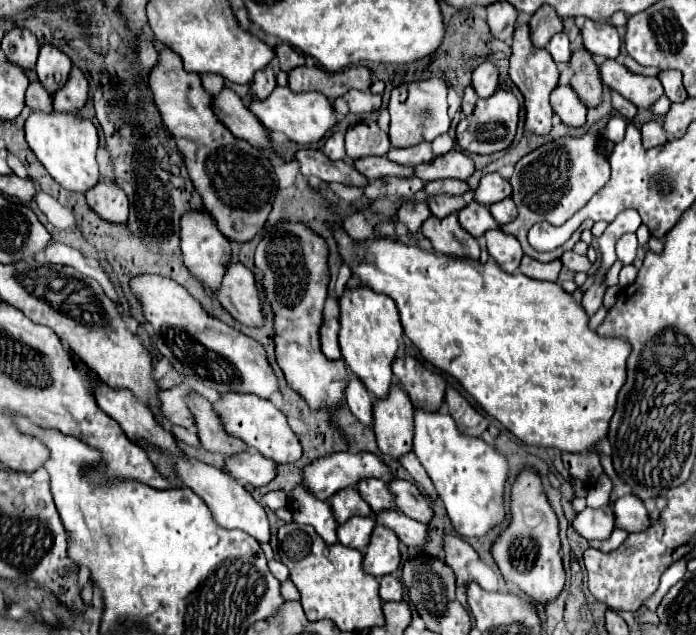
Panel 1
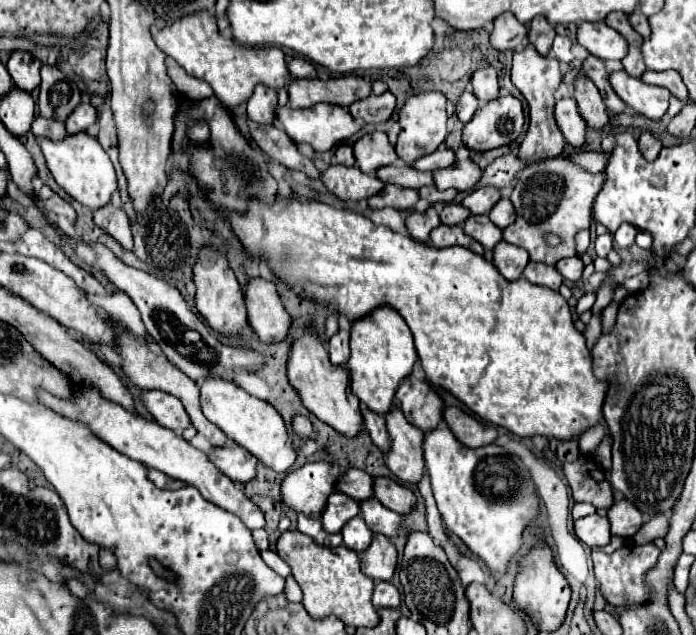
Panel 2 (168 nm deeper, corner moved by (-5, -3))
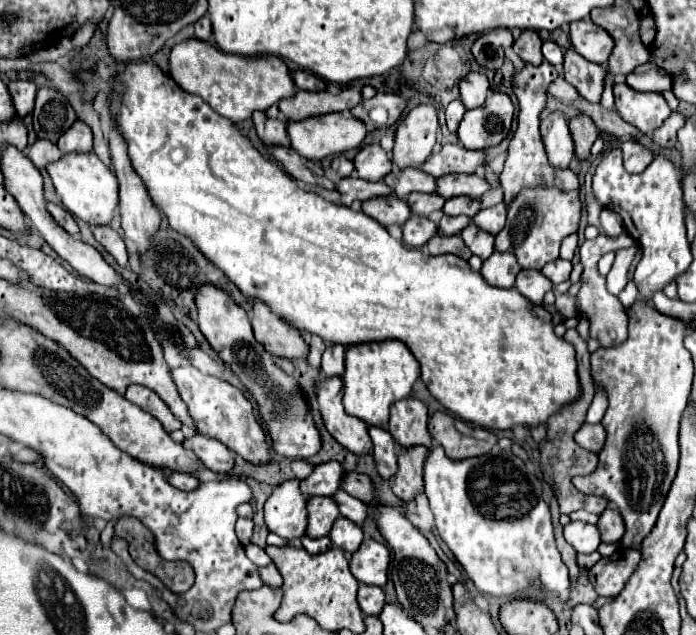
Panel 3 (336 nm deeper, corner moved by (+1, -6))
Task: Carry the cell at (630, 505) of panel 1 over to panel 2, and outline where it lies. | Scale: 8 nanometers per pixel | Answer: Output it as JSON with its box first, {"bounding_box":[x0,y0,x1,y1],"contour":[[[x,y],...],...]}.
{"bounding_box":[607,498,643,538],"contour":[[[625,498],[609,508],[607,518],[611,524],[611,532],[621,538],[631,538],[643,526],[643,514]]]}

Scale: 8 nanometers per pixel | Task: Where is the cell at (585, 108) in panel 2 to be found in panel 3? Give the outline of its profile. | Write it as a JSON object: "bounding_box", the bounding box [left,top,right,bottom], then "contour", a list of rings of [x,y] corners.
{"bounding_box":[569,115,599,159],"contour":[[[577,115],[569,121],[569,129],[571,129],[573,141],[575,141],[575,155],[579,159],[587,159],[591,145],[599,137],[597,125],[593,123],[593,119],[589,115]]]}

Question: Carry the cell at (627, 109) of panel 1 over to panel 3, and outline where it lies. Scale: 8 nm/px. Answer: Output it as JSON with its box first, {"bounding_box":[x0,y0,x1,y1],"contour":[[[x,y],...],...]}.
{"bounding_box":[565,49,605,103],"contour":[[[575,49],[565,51],[565,79],[591,103],[601,101],[605,67],[587,61]]]}

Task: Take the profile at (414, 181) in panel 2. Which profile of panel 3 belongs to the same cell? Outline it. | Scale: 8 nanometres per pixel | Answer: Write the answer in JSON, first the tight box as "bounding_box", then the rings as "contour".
{"bounding_box":[383,169,435,197],"contour":[[[399,169],[399,171],[391,171],[389,175],[385,175],[383,179],[391,189],[395,189],[395,185],[399,183],[399,197],[407,197],[411,191],[421,191],[421,193],[433,193],[435,191],[435,179],[427,173],[423,173],[421,169]]]}

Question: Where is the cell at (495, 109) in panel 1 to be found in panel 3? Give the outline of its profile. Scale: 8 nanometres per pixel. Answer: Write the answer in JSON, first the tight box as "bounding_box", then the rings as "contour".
{"bounding_box":[459,93,513,149],"contour":[[[491,93],[483,107],[465,113],[459,125],[459,141],[465,149],[487,149],[499,145],[513,121],[513,103],[505,93]]]}

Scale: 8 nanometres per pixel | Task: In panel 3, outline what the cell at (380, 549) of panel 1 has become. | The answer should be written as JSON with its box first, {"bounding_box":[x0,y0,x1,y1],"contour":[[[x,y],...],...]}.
{"bounding_box":[349,537,391,587],"contour":[[[365,537],[361,547],[353,553],[353,559],[349,565],[351,565],[353,577],[359,583],[383,587],[387,583],[389,561],[391,561],[389,549],[381,543],[377,543],[375,539]]]}

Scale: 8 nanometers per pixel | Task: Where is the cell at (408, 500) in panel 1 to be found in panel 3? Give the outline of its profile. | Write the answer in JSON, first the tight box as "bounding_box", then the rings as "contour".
{"bounding_box":[343,473,375,503],"contour":[[[347,473],[343,479],[343,491],[347,491],[349,495],[361,499],[363,503],[373,503],[375,501],[375,487],[369,475],[361,475],[361,473]]]}

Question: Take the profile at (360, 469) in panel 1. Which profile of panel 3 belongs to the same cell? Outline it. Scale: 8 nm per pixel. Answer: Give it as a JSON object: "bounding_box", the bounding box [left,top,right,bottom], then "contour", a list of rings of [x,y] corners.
{"bounding_box":[265,479,309,541],"contour":[[[287,479],[265,503],[265,523],[269,531],[291,541],[301,537],[307,527],[307,501],[309,497],[301,493],[301,479]]]}

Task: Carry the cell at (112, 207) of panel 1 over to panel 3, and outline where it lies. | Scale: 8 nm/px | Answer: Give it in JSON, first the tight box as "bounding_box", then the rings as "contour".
{"bounding_box":[93,225,127,267],"contour":[[[97,225],[97,227],[93,227],[93,235],[115,257],[115,261],[121,267],[125,267],[125,263],[127,263],[127,251],[125,251],[123,237],[111,225]]]}

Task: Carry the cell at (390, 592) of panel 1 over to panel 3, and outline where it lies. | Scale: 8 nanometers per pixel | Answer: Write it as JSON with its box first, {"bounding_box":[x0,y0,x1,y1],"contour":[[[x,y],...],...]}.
{"bounding_box":[357,585,385,615],"contour":[[[361,585],[357,601],[359,601],[359,607],[365,615],[379,615],[385,605],[385,593],[381,587]]]}

